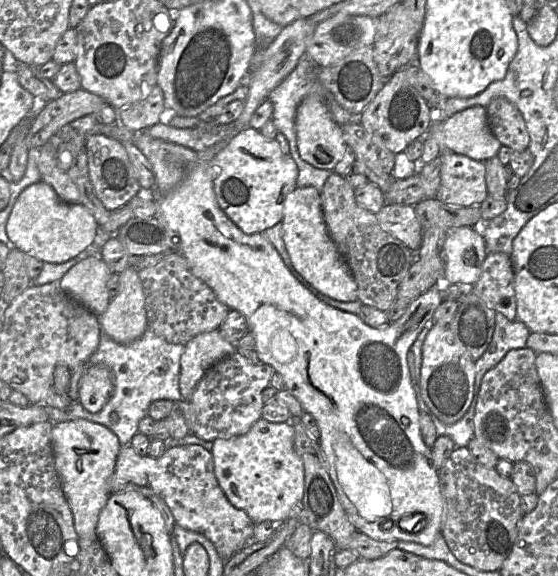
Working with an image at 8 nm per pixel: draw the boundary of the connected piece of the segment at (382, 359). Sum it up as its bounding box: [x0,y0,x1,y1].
[154,18,448,546]

